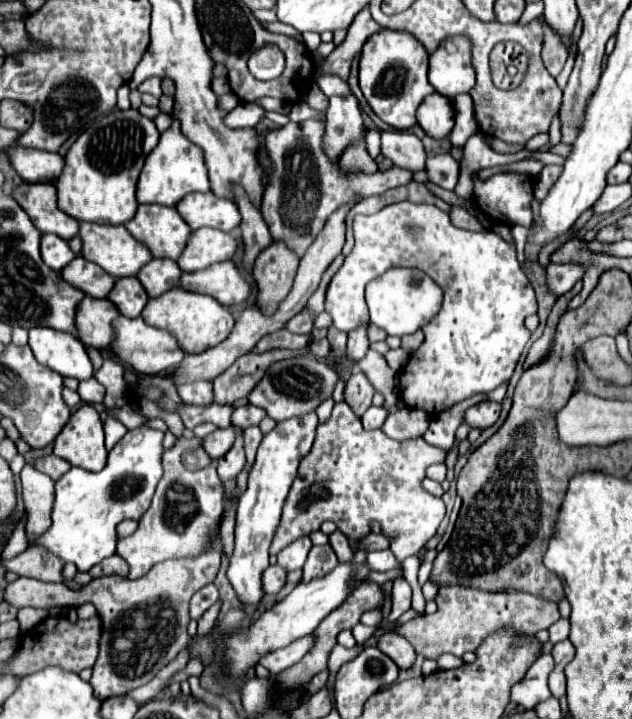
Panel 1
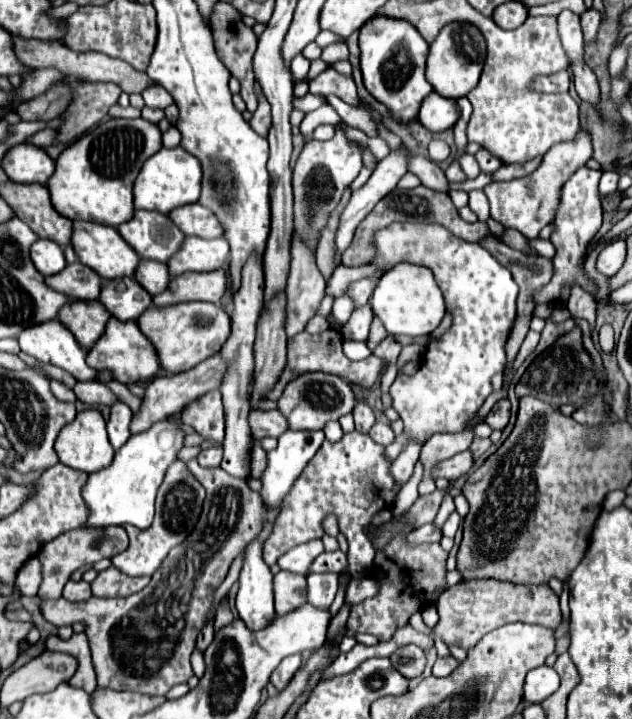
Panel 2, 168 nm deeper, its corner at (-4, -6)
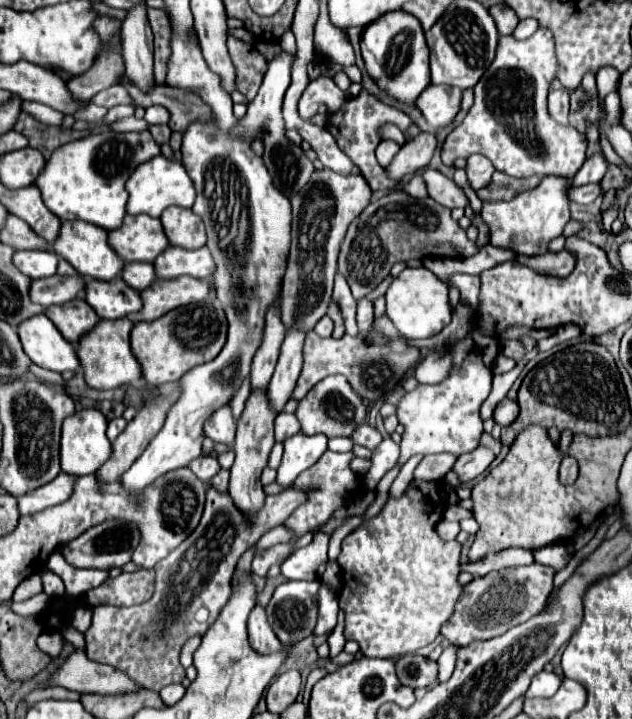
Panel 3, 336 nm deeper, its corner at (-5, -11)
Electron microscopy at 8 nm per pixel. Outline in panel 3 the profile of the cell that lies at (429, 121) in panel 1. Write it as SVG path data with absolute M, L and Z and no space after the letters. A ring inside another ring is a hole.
M429 85L415 105L433 129L441 129L453 123L461 105L461 91L457 87Z

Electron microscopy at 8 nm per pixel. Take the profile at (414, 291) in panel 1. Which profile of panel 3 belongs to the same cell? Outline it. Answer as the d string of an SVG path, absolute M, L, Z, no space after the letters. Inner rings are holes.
M407 267L393 279L393 283L389 285L385 293L387 317L393 321L395 329L407 339L433 337L451 321L447 291L449 291L447 283L441 281L437 275L433 275L429 269L425 267L409 269Z

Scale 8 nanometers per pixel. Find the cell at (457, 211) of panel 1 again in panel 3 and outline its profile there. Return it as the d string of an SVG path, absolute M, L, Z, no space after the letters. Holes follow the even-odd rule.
M565 249L559 253L543 253L535 257L519 255L517 261L531 267L539 275L555 275L555 277L567 277L575 267L575 257Z

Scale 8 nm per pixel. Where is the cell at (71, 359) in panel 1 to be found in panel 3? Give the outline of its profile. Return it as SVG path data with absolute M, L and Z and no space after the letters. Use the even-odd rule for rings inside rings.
M41 313L23 321L19 325L19 337L27 357L35 365L57 373L77 373L81 369L73 343L63 339L63 335L57 331L51 319L47 319L47 315Z

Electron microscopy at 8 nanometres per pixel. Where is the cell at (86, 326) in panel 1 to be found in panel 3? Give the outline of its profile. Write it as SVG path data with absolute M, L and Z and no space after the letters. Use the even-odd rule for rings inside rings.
M73 299L65 305L51 305L47 307L45 315L71 343L77 343L87 331L91 331L99 323L99 315L95 315L95 309L89 307L85 299Z

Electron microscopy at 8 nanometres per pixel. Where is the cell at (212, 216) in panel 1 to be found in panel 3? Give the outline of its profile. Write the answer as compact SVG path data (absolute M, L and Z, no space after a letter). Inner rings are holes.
M167 207L167 211L161 215L161 223L171 245L199 249L207 243L203 219L199 219L199 215L195 215L191 209Z

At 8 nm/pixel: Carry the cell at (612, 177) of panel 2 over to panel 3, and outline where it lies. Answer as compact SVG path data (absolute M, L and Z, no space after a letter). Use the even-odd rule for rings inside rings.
M583 185L583 187L571 187L569 189L569 199L575 203L583 203L583 205L591 205L599 195L603 195L601 185Z

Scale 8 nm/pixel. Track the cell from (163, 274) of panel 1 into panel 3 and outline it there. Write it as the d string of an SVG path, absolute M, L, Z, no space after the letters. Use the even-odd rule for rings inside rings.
M125 263L121 277L127 281L127 285L143 291L155 281L155 267L153 263Z

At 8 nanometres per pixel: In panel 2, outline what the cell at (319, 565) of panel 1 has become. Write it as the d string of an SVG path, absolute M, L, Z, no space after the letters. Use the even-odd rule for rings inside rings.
M308 574L308 602L320 610L328 610L338 592L338 574Z

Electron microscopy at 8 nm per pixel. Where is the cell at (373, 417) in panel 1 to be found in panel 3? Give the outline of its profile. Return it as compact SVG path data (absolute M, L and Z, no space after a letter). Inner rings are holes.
M385 437L379 447L373 449L373 455L371 455L371 469L367 471L365 475L365 485L375 491L377 483L381 481L381 477L397 463L397 457L399 457L399 445L391 439L391 437Z

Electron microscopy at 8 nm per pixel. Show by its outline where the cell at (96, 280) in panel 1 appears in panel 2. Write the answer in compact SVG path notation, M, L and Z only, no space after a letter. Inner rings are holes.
M74 262L68 264L60 274L48 276L46 286L66 294L72 300L96 300L102 288L102 278L88 266Z

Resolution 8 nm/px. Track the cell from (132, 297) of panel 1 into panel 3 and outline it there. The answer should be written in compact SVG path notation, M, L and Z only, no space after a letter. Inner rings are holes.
M121 277L111 281L87 281L85 301L95 307L101 319L123 319L143 307L139 291L129 287Z

